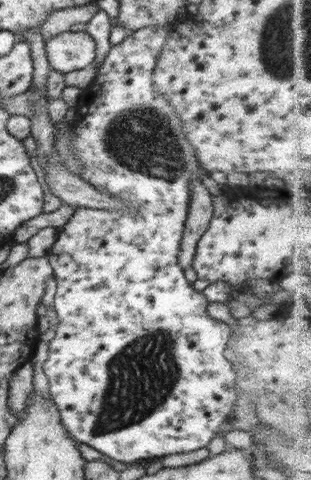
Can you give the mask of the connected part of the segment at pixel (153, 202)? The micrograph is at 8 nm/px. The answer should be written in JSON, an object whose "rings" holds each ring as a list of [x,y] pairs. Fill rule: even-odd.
{"rings":[[[147,25],[146,28],[131,31],[120,44],[111,45],[109,53],[97,69],[94,79],[96,83],[92,83],[92,88],[86,90],[92,96],[92,103],[88,109],[80,110],[81,123],[73,127],[73,151],[76,152],[77,158],[83,164],[79,176],[98,190],[139,206],[140,211],[111,211],[110,209],[76,207],[68,223],[59,229],[55,243],[47,254],[53,268],[53,276],[57,282],[54,310],[58,316],[56,337],[49,341],[48,359],[43,365],[43,372],[48,377],[51,399],[57,404],[63,426],[66,427],[66,432],[73,441],[87,444],[94,450],[106,454],[108,458],[126,464],[154,457],[188,453],[208,446],[220,426],[226,422],[228,414],[236,407],[237,400],[234,387],[236,372],[233,371],[232,364],[224,357],[224,349],[231,338],[232,330],[227,324],[220,320],[214,320],[208,315],[208,298],[204,297],[202,292],[197,292],[194,289],[184,277],[183,268],[178,264],[181,238],[189,211],[190,184],[194,179],[203,178],[207,173],[199,165],[195,149],[187,141],[176,111],[160,93],[155,91],[153,72],[167,36],[166,26],[156,28],[155,25]]]}

